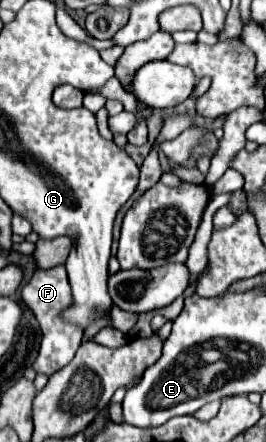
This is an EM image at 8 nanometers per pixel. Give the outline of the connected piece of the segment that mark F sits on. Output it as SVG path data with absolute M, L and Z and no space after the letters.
M53 266L49 270L37 270L33 274L33 278L23 286L21 296L23 296L23 302L33 310L33 314L41 326L41 332L43 332L39 356L33 362L33 368L37 374L53 376L57 370L61 370L63 366L67 366L75 358L75 352L81 346L81 338L83 338L81 330L77 330L77 326L69 326L67 322L61 322L59 312L65 310L65 306L69 306L69 302L71 302L71 286L69 286L65 266Z

